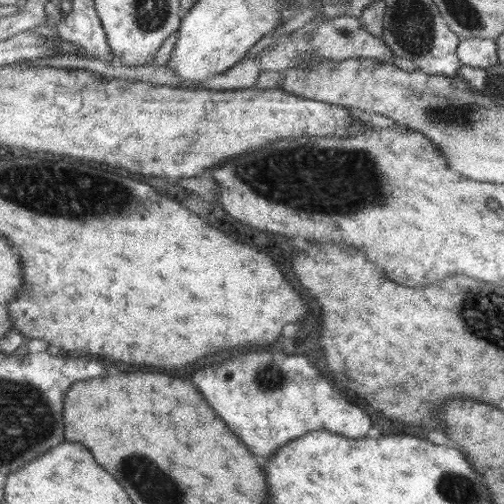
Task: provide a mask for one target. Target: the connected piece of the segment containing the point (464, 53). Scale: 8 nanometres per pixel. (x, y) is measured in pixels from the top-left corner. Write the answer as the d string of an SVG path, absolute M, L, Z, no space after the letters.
M468 38L461 39L456 55L462 64L472 68L488 68L498 64L498 47L496 41L487 38Z

